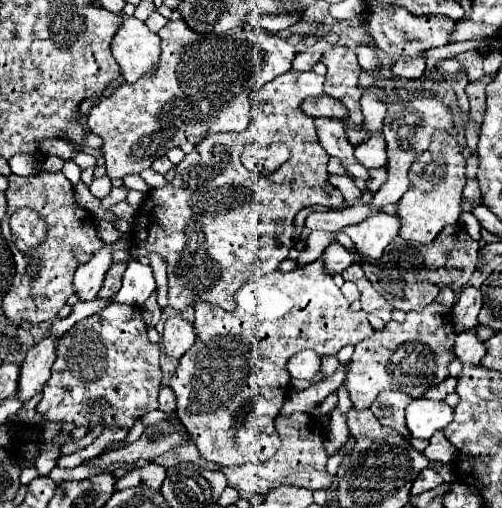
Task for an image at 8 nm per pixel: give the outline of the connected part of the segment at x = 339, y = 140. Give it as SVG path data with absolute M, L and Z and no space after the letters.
M316 118L316 132L320 146L330 154L336 156L344 168L350 172L354 178L368 178L368 170L354 158L354 146L348 142L344 122L340 118Z

